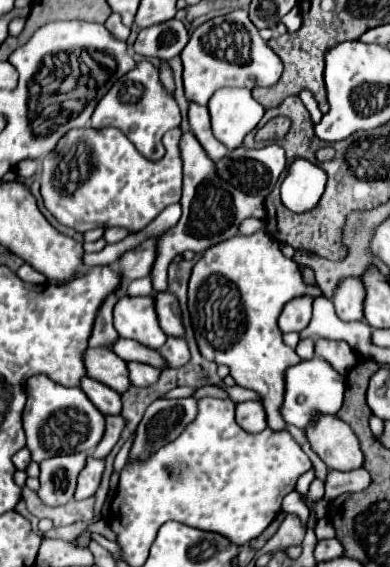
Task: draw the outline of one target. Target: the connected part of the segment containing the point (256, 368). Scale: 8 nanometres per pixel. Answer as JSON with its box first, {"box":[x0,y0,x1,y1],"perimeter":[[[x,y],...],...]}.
{"box":[188,224,322,432],"perimeter":[[[266,224],[250,234],[250,236],[232,236],[204,252],[204,256],[196,262],[190,286],[188,286],[188,310],[194,326],[194,336],[200,348],[200,354],[206,360],[216,364],[226,364],[230,368],[230,376],[242,388],[254,390],[260,396],[260,404],[266,412],[266,424],[270,430],[280,432],[286,430],[286,422],[280,414],[284,400],[284,372],[298,364],[300,358],[292,348],[282,342],[282,332],[278,328],[278,316],[284,310],[286,302],[300,296],[322,296],[322,290],[316,284],[306,284],[298,264],[292,258],[286,258],[280,250],[280,244],[266,230]]]}

